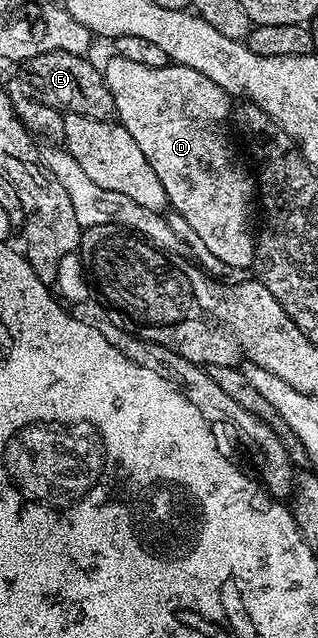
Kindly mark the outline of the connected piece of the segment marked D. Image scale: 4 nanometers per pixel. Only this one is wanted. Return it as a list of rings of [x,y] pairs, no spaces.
[[[111,55],[110,61],[104,64],[104,75],[106,78],[106,85],[112,94],[112,102],[114,103],[114,110],[116,113],[117,123],[128,130],[128,134],[132,134],[132,138],[136,138],[136,146],[140,146],[140,151],[144,153],[144,158],[148,158],[148,166],[152,166],[161,185],[164,187],[167,203],[171,209],[181,214],[182,218],[187,220],[190,227],[196,231],[197,236],[201,238],[203,243],[207,246],[213,255],[222,260],[229,269],[236,270],[236,268],[250,268],[254,262],[255,252],[255,233],[250,232],[250,212],[252,210],[252,200],[256,198],[256,182],[253,175],[247,170],[242,170],[240,160],[236,152],[235,146],[230,143],[230,117],[232,114],[232,102],[227,93],[222,87],[217,86],[210,78],[200,74],[191,67],[180,66],[179,64],[167,64],[164,67],[140,66],[140,62],[128,62],[128,58],[123,56]]]

